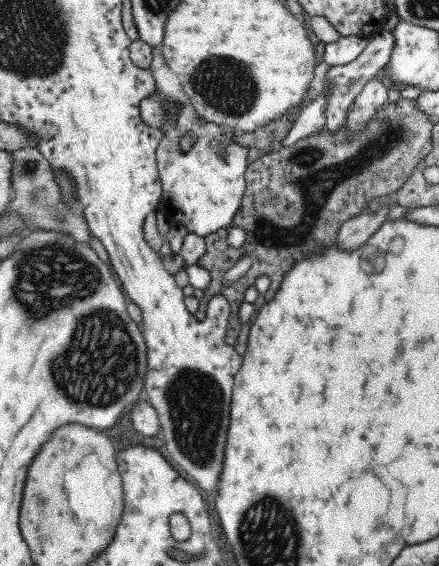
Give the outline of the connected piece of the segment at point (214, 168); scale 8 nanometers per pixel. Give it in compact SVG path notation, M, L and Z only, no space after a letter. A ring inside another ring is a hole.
M158 45L152 48L150 70L155 76L156 92L142 101L141 118L149 126L161 126L164 122L164 109L161 97L173 99L182 105L177 123L165 125L165 137L157 147L156 160L162 184L162 199L157 210L174 224L188 229L188 233L200 236L215 233L218 229L229 227L233 215L240 208L246 187L244 174L249 161L249 146L237 140L237 133L221 124L213 124L197 114L192 101L181 85L179 76L167 65L167 60ZM185 137L194 140L191 150L181 150Z

